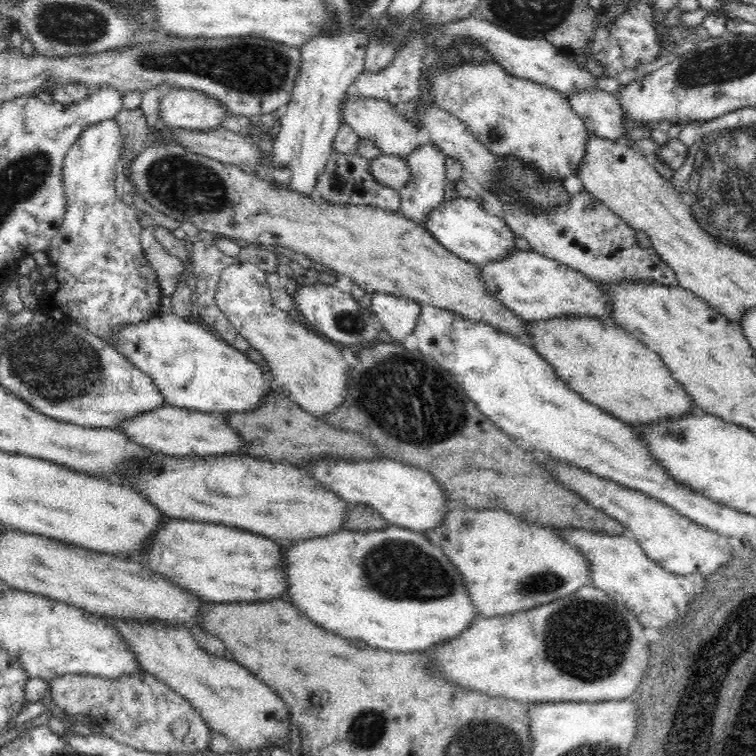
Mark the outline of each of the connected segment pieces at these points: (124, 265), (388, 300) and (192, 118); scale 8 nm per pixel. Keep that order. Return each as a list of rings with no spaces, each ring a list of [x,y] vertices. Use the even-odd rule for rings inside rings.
[[[110,118],[84,128],[84,132],[80,132],[80,137],[66,153],[63,162],[66,212],[59,231],[45,250],[56,274],[47,279],[46,290],[38,298],[40,304],[37,310],[48,319],[74,321],[101,339],[114,339],[115,333],[125,325],[138,325],[158,316],[161,313],[159,303],[163,298],[158,274],[150,266],[140,244],[140,232],[144,227],[142,215],[130,201],[116,195],[114,176],[126,143],[115,118]]]
[[[390,294],[372,295],[370,310],[380,319],[383,330],[395,340],[404,340],[408,335],[413,334],[420,317],[420,304]]]
[[[170,89],[161,95],[158,116],[166,127],[207,131],[221,126],[227,109],[205,92]]]

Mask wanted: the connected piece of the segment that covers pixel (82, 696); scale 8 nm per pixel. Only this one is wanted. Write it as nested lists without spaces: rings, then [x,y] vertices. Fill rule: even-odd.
[[[143,671],[116,680],[102,676],[67,674],[49,682],[51,696],[67,715],[86,714],[98,722],[102,734],[141,752],[171,753],[212,752],[211,730],[183,696]]]

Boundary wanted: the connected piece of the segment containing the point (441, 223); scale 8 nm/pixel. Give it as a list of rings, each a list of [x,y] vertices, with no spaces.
[[[456,197],[451,201],[432,208],[428,212],[428,218],[421,224],[448,249],[458,255],[464,261],[484,267],[491,261],[500,261],[504,256],[516,252],[516,240],[514,231],[505,231],[504,220],[498,216],[490,215],[476,200],[470,198]]]

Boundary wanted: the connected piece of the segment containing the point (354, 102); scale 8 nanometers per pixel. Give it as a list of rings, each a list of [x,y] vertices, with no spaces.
[[[347,98],[340,104],[340,117],[361,139],[371,140],[382,155],[394,155],[406,159],[420,145],[418,134],[422,132],[418,125],[398,113],[394,105],[384,100],[369,98]]]

